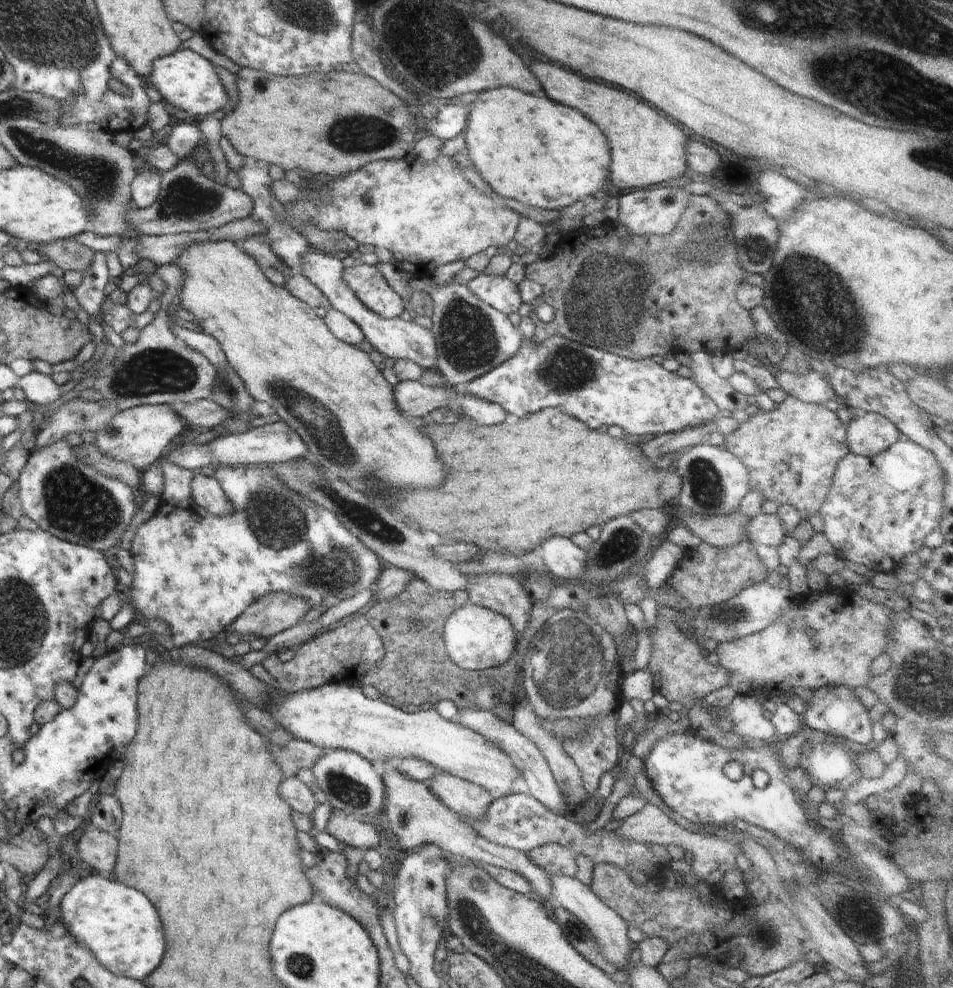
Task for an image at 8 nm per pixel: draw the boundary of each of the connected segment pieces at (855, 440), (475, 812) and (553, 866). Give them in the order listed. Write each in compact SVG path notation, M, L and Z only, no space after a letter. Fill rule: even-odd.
M869 412L848 424L847 443L852 454L868 458L890 448L899 439L898 427L881 414Z
M438 771L428 788L438 796L438 800L462 818L482 818L493 802L489 791L474 782L468 782L457 775Z
M546 844L537 847L533 852L525 852L528 858L533 858L546 872L560 873L575 878L577 871L576 861L570 851L560 844Z

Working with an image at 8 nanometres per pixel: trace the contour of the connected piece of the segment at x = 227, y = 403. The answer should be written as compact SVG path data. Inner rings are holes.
M230 363L222 370L215 371L215 374L216 384L212 386L210 399L232 414L226 418L226 422L220 424L222 434L240 434L250 430L253 426L248 420L248 412L255 400L248 394L246 386Z

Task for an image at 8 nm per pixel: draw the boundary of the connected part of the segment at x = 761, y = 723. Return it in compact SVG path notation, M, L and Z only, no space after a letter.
M737 695L725 712L734 723L731 735L745 739L747 744L763 740L773 743L777 739L774 726L764 718L762 705L751 695Z

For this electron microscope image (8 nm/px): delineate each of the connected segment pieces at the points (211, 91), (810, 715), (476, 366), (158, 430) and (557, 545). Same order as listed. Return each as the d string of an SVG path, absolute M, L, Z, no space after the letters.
M178 49L172 55L156 58L149 75L149 84L158 90L161 100L172 111L184 110L189 115L220 115L221 108L229 102L228 93L216 75L215 66L191 49Z
M844 686L822 687L814 690L812 698L805 700L806 707L802 714L805 729L814 728L822 732L835 734L838 738L858 742L860 746L868 747L872 744L875 725L872 723L869 710L860 704L853 689Z
M450 283L450 286L442 288L434 286L429 295L434 308L430 320L436 340L436 366L445 384L460 389L520 350L523 335L510 323L508 315L484 304L468 285Z
M140 405L116 412L109 428L97 433L95 445L106 456L126 462L144 472L152 463L159 462L164 457L168 444L183 432L185 424L170 405Z
M554 536L538 551L547 570L562 579L580 581L586 574L586 552L569 537Z

